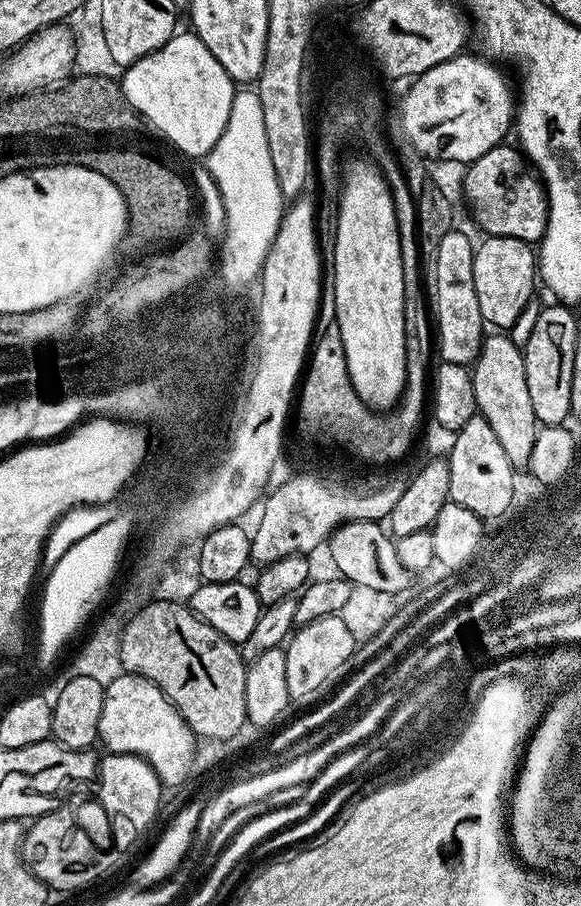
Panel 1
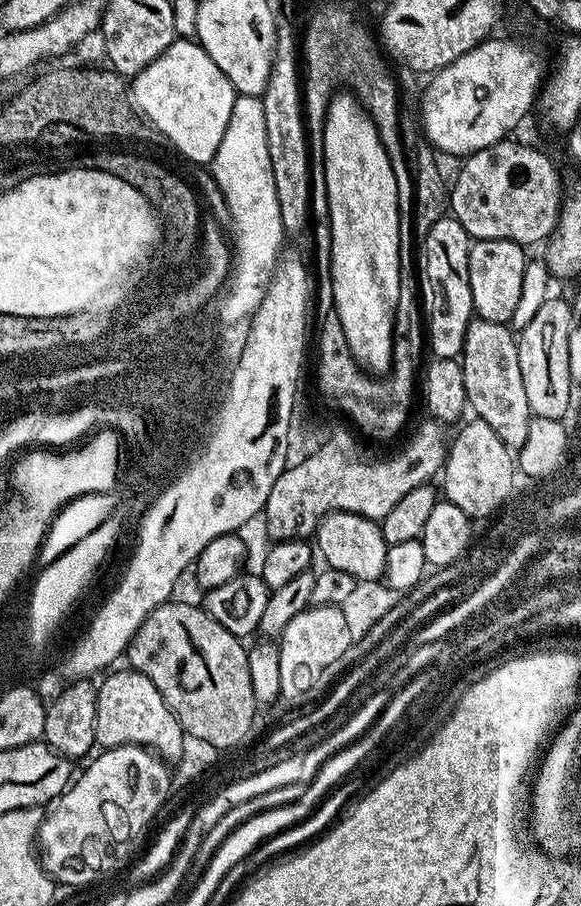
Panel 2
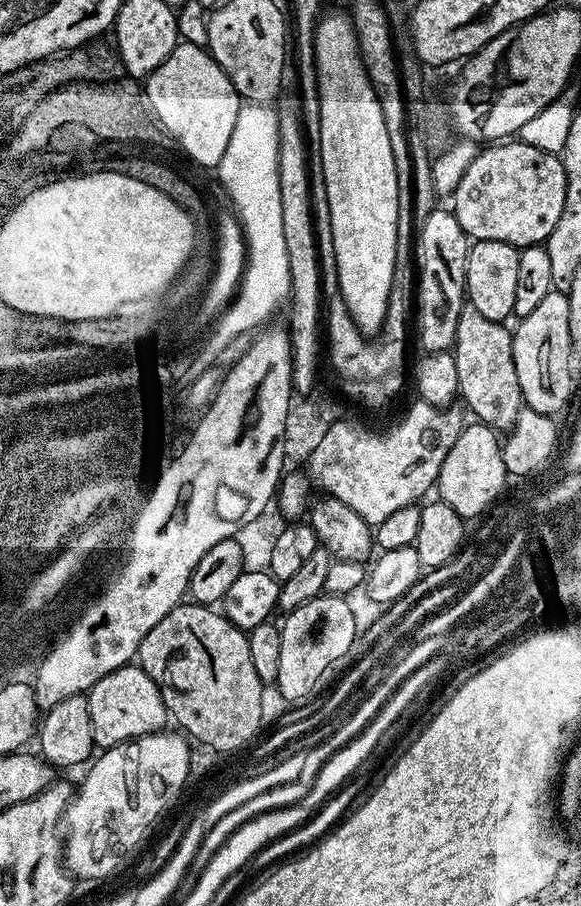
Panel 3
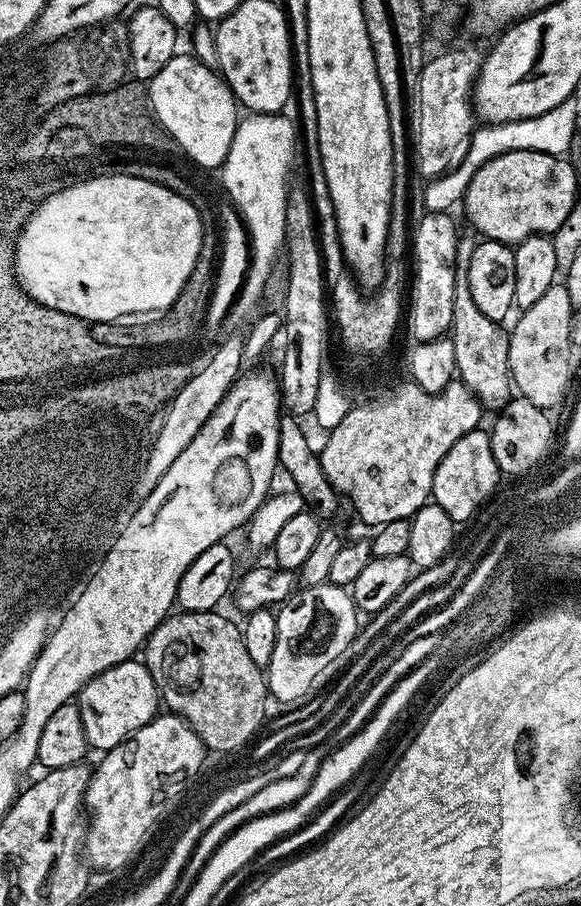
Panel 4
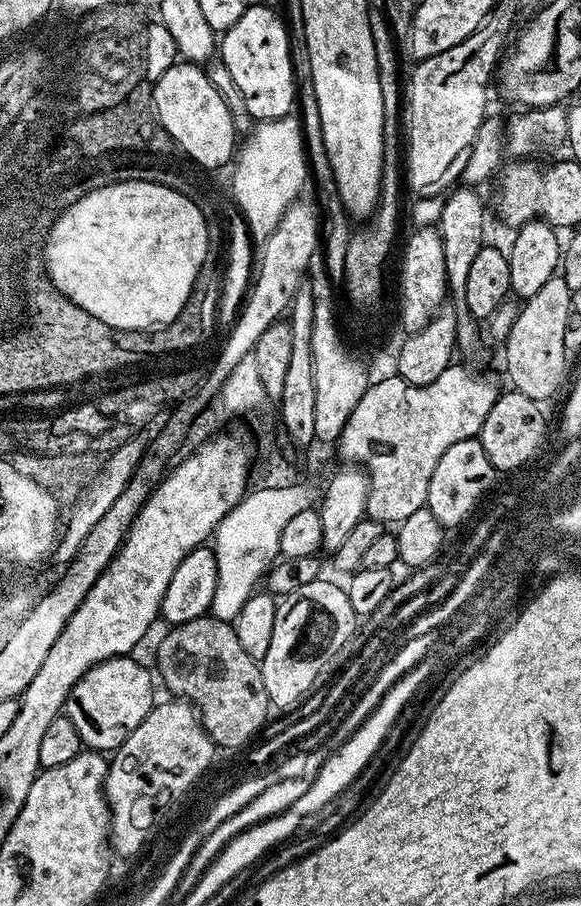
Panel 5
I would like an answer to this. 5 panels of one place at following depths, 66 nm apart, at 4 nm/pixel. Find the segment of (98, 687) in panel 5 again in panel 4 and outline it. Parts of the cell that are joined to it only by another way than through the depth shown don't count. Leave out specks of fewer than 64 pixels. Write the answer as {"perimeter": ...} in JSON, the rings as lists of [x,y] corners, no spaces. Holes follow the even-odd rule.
{"perimeter":[[[136,658],[124,660],[118,666],[110,666],[110,670],[86,682],[78,697],[88,743],[93,749],[100,748],[101,753],[115,750],[123,740],[149,724],[158,715],[161,704],[160,691],[156,689],[150,670]]]}

